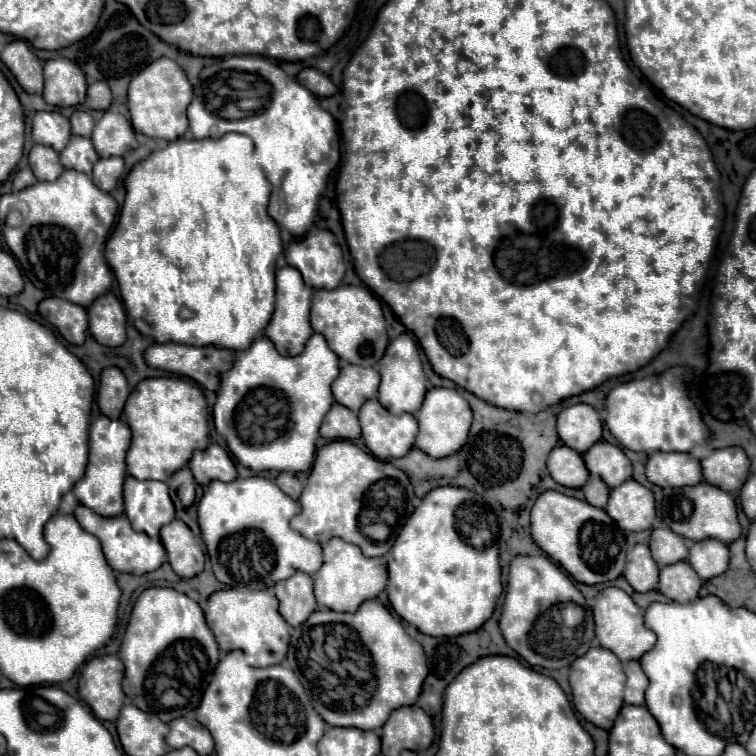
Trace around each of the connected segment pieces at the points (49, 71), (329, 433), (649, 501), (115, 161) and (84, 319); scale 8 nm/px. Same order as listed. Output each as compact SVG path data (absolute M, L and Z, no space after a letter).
M50 59L44 63L44 101L56 107L84 103L86 77L70 59Z
M334 403L324 417L324 423L320 427L320 435L326 439L356 439L360 437L360 425L354 411L348 411L348 407L340 407Z
M628 479L610 491L606 513L624 531L646 531L656 517L654 495L638 481Z
M108 157L108 159L100 159L96 163L92 179L98 189L112 191L122 173L124 173L124 159L122 157Z
M46 297L38 305L38 313L50 325L54 325L68 343L74 343L74 345L84 343L86 331L88 331L88 315L84 307L70 303L66 299Z

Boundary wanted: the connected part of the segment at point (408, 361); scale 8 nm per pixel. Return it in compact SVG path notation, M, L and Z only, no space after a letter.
M402 333L398 335L394 341L390 341L384 357L378 363L378 373L382 377L380 381L380 391L378 391L378 401L382 403L384 409L392 411L392 415L400 415L400 413L414 413L420 409L424 395L426 395L426 375L422 371L422 361L418 355L418 347L416 341Z

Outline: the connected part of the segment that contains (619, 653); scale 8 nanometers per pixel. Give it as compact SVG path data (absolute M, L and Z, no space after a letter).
M606 587L598 593L596 603L592 607L596 639L608 651L612 651L620 661L640 659L646 651L650 651L656 643L656 635L644 627L644 609L636 607L632 597L618 587Z

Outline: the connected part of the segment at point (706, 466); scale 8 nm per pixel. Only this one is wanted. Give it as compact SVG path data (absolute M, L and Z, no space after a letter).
M740 447L716 449L712 455L702 459L700 465L704 479L728 493L738 491L750 471L750 461Z

